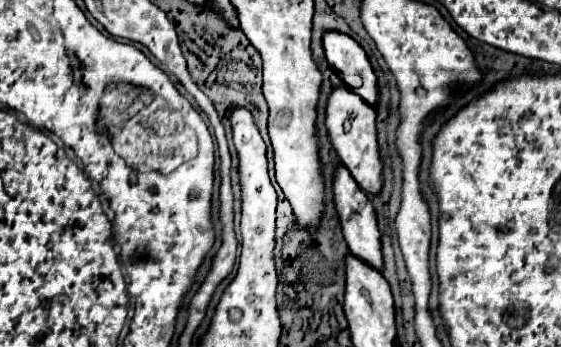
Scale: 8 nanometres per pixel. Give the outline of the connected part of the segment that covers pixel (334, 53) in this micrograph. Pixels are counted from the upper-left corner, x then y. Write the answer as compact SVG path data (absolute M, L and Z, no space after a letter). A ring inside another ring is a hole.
M325 32L323 36L323 48L329 66L343 76L359 74L363 78L363 86L353 90L357 96L361 96L369 106L377 106L379 102L379 88L377 88L377 76L367 60L365 50L347 34L341 32Z

